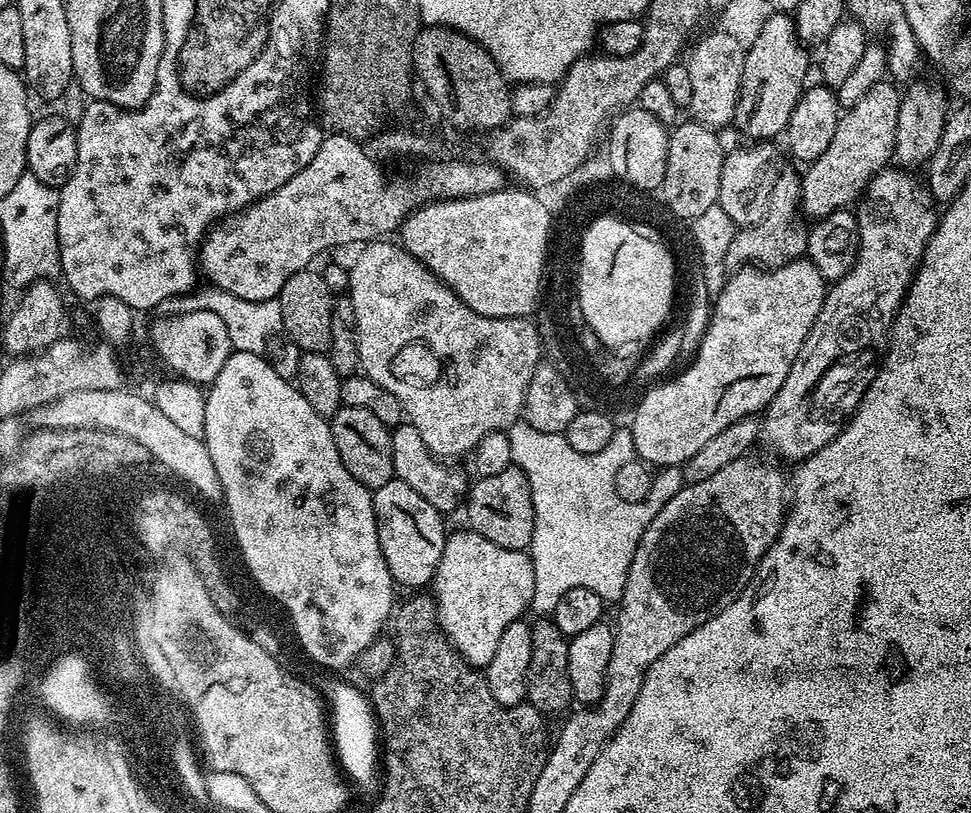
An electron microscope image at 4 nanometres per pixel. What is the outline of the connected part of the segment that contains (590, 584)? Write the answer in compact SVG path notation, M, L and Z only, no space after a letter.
M523 418L507 429L507 433L513 465L521 468L526 474L534 502L534 538L530 545L534 566L533 605L553 606L566 590L575 587L594 590L605 602L618 602L624 593L634 550L646 526L654 522L658 510L662 510L662 506L666 506L666 502L684 487L686 481L683 471L679 467L659 469L650 486L650 494L645 500L625 502L623 498L618 498L614 490L614 474L618 474L619 468L626 462L637 459L631 427L617 427L610 442L606 442L606 446L598 450L598 454L578 454L578 450L570 446L567 435L558 432L546 434L542 430L534 430L534 426L530 426Z

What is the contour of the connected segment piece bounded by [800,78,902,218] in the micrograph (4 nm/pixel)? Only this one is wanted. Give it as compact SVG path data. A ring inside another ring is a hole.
M885 78L856 103L850 106L840 117L838 130L834 130L834 138L830 146L826 146L826 154L807 165L808 173L803 173L800 181L800 207L805 217L819 218L836 212L840 208L851 209L868 189L868 183L886 167L893 159L892 151L898 134L898 110L900 109L901 89L891 79Z

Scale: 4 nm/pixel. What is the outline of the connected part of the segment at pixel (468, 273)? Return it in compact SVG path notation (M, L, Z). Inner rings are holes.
M506 186L501 192L491 192L490 194L482 194L481 196L462 198L461 200L434 200L431 204L421 204L415 212L408 215L398 229L399 243L410 255L418 258L424 264L424 267L429 268L449 288L454 289L460 295L460 298L466 302L466 306L470 306L470 310L474 310L478 314L489 316L490 318L510 318L511 316L528 318L533 315L531 306L532 301L536 297L536 286L540 273L540 261L544 252L544 238L548 228L548 211L550 208L549 205L544 205L536 197L539 195L535 191L516 188Z

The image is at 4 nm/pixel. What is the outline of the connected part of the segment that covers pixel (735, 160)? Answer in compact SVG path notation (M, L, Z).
M748 142L745 148L725 151L722 183L718 186L718 202L737 229L749 228L764 220L774 194L777 178L782 175L780 152L772 142Z

